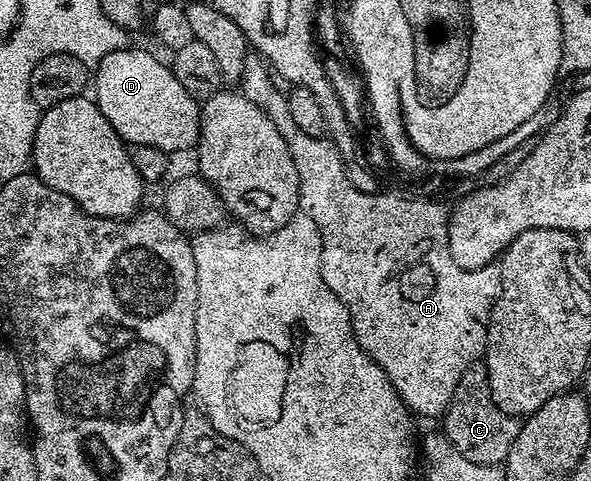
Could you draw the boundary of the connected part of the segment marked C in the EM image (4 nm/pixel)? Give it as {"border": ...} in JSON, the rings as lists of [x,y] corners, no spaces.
{"border":[[[477,362],[468,367],[462,376],[462,382],[454,390],[454,398],[442,417],[442,431],[450,443],[457,448],[470,462],[479,464],[503,465],[510,454],[510,446],[514,446],[514,438],[518,438],[521,421],[517,417],[506,414],[494,402],[488,370],[483,363]]]}

